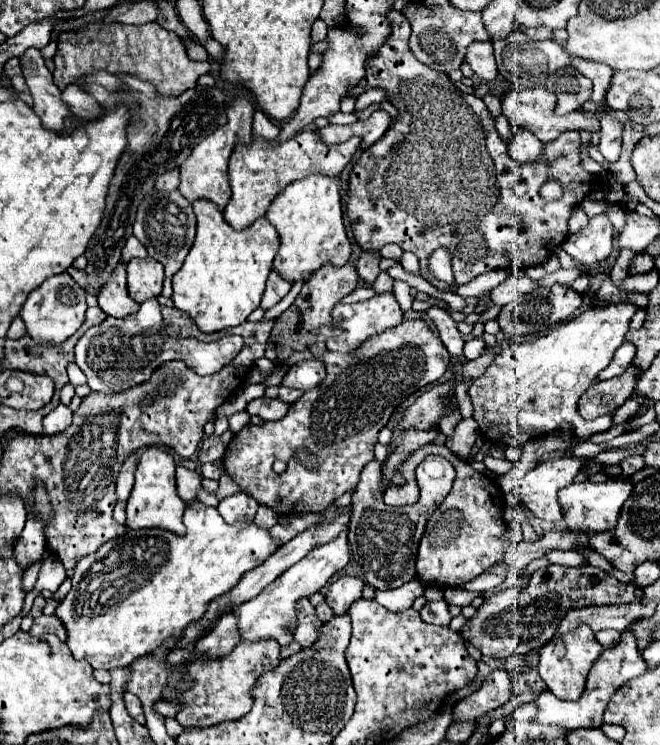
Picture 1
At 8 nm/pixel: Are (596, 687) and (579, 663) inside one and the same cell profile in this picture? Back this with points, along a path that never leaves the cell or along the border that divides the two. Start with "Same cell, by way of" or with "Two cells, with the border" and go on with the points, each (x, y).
Two cells, with the border (548, 691), (561, 700), (579, 700), (584, 694), (589, 672), (593, 669), (595, 662), (601, 657), (604, 649)

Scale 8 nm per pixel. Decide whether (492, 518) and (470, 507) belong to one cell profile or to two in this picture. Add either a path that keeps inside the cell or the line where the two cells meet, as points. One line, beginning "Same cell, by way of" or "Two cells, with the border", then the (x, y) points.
Same cell, by way of (479, 515)

